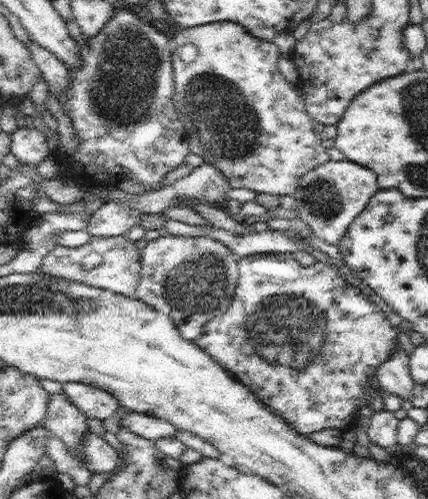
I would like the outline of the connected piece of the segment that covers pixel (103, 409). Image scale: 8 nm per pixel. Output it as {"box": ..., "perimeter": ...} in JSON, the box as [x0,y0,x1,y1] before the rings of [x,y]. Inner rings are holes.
{"box":[63,382,122,421],"perimeter":[[[67,382],[63,389],[90,419],[103,421],[113,418],[117,414],[117,409],[122,407],[118,396],[93,384]]]}

